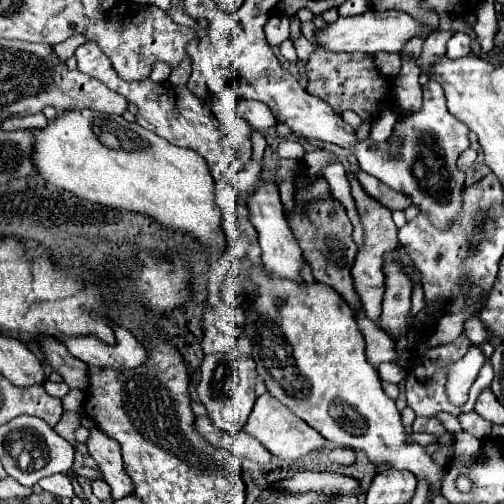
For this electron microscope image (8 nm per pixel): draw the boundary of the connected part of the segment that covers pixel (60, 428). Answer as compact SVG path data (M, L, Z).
M64 412L60 422L54 426L54 430L74 446L76 444L74 430L78 428L78 424L80 424L80 414L76 414L76 412Z

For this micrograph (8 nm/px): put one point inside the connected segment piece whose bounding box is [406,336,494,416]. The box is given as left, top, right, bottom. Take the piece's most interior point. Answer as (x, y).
(426, 380)

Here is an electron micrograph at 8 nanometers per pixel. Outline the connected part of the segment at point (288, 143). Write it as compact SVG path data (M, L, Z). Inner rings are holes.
M282 140L278 144L278 154L280 158L292 158L292 160L302 160L304 156L304 146L298 140Z

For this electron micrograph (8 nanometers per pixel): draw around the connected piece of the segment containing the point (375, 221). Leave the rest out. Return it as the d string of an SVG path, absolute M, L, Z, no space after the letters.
M348 174L350 178L350 186L352 186L352 196L356 200L356 208L358 214L362 218L364 224L364 246L358 250L358 256L354 260L354 268L352 268L352 280L354 280L354 290L358 290L362 308L366 312L368 318L378 322L378 316L382 312L382 296L386 290L386 280L384 280L384 252L390 248L398 248L398 238L396 238L396 224L392 222L392 212L382 208L382 204L378 204L374 198L366 196L366 192L362 190L362 186L358 184L354 174Z

